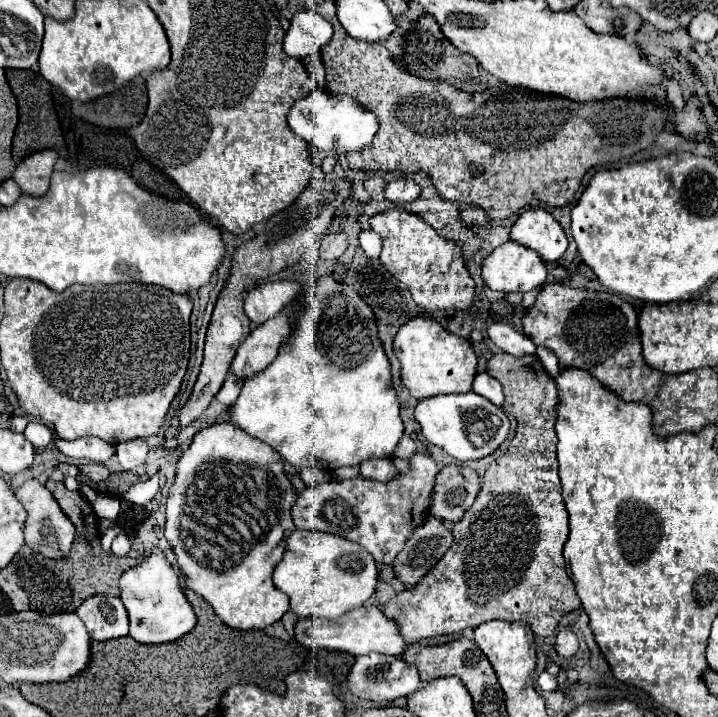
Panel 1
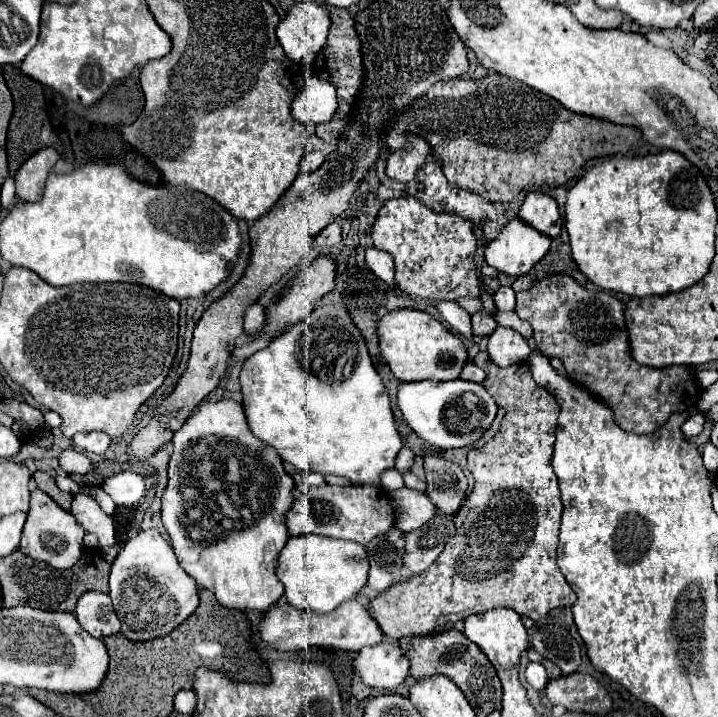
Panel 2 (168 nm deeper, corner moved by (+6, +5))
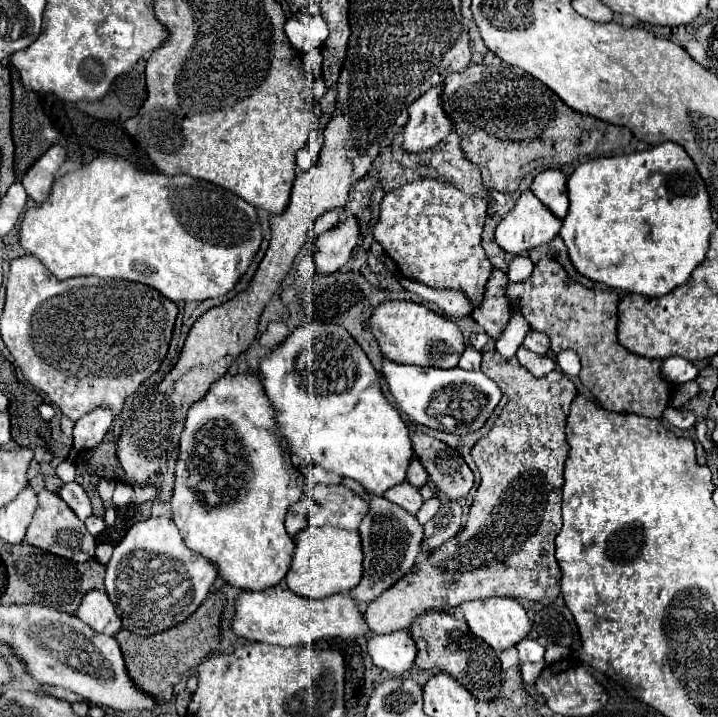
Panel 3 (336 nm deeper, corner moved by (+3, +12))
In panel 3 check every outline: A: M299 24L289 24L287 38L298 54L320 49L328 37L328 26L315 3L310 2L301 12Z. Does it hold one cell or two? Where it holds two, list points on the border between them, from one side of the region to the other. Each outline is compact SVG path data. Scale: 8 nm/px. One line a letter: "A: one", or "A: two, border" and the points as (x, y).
A: one

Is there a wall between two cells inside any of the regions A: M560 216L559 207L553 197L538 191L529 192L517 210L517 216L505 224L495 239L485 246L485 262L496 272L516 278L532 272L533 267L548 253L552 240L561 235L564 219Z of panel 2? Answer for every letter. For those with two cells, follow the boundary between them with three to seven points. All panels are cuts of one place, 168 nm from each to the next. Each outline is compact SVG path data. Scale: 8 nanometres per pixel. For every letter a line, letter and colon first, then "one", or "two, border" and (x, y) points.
A: two, border (515, 217), (534, 229), (553, 239)

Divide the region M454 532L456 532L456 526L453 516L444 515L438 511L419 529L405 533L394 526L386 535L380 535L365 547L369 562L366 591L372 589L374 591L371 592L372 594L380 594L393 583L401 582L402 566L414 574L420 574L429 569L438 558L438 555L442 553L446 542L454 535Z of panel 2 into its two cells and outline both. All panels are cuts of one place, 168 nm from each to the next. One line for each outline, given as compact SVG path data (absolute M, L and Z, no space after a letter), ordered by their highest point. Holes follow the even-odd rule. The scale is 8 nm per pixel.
M439 511L419 529L404 532L403 566L414 574L426 571L442 553L454 532L456 526L453 516L444 515Z
M394 526L386 535L380 535L365 547L369 562L366 591L372 589L372 594L380 594L393 583L401 582L405 553L403 535L404 532Z

